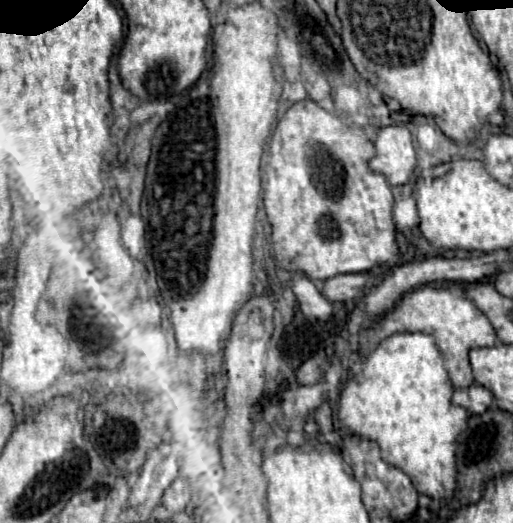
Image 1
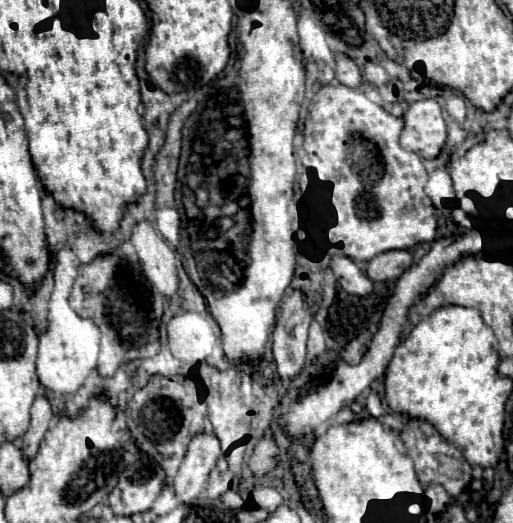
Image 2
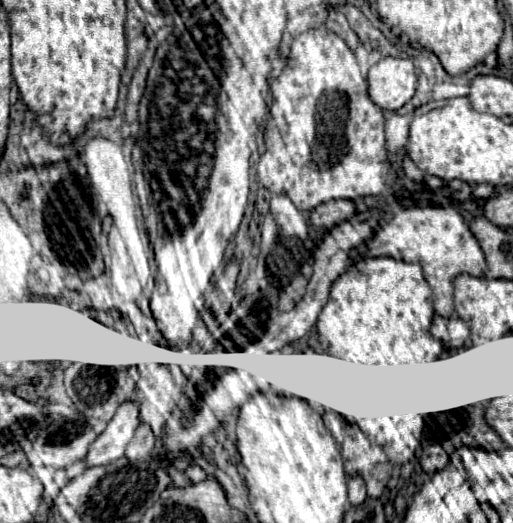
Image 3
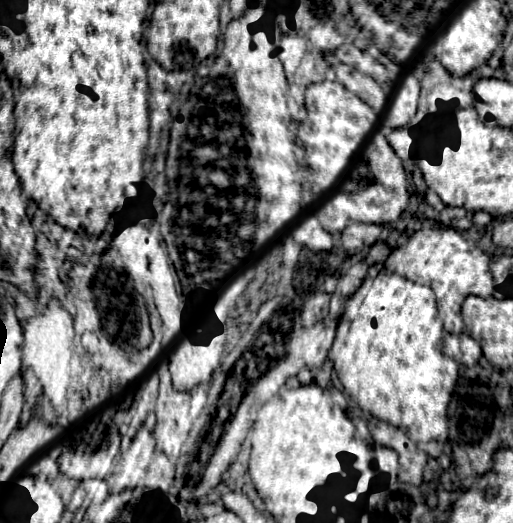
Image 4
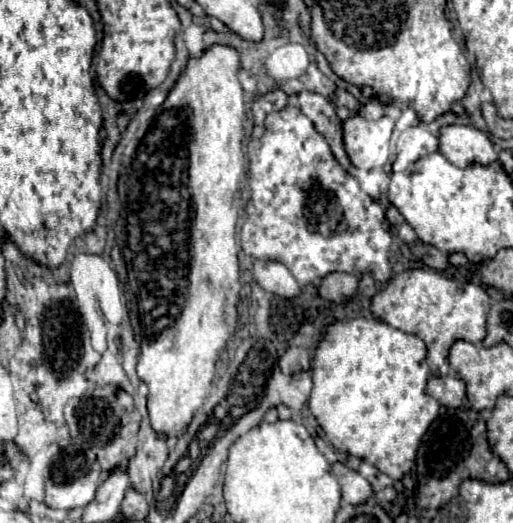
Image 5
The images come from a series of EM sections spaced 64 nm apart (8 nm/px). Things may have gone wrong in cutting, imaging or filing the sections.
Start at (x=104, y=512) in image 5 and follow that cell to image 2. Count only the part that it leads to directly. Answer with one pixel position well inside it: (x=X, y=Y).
(x=192, y=481)

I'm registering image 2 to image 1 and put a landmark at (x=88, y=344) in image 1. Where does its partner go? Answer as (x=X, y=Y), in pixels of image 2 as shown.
(x=125, y=327)

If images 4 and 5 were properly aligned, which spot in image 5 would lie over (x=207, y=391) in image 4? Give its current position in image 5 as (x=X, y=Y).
(x=188, y=423)

